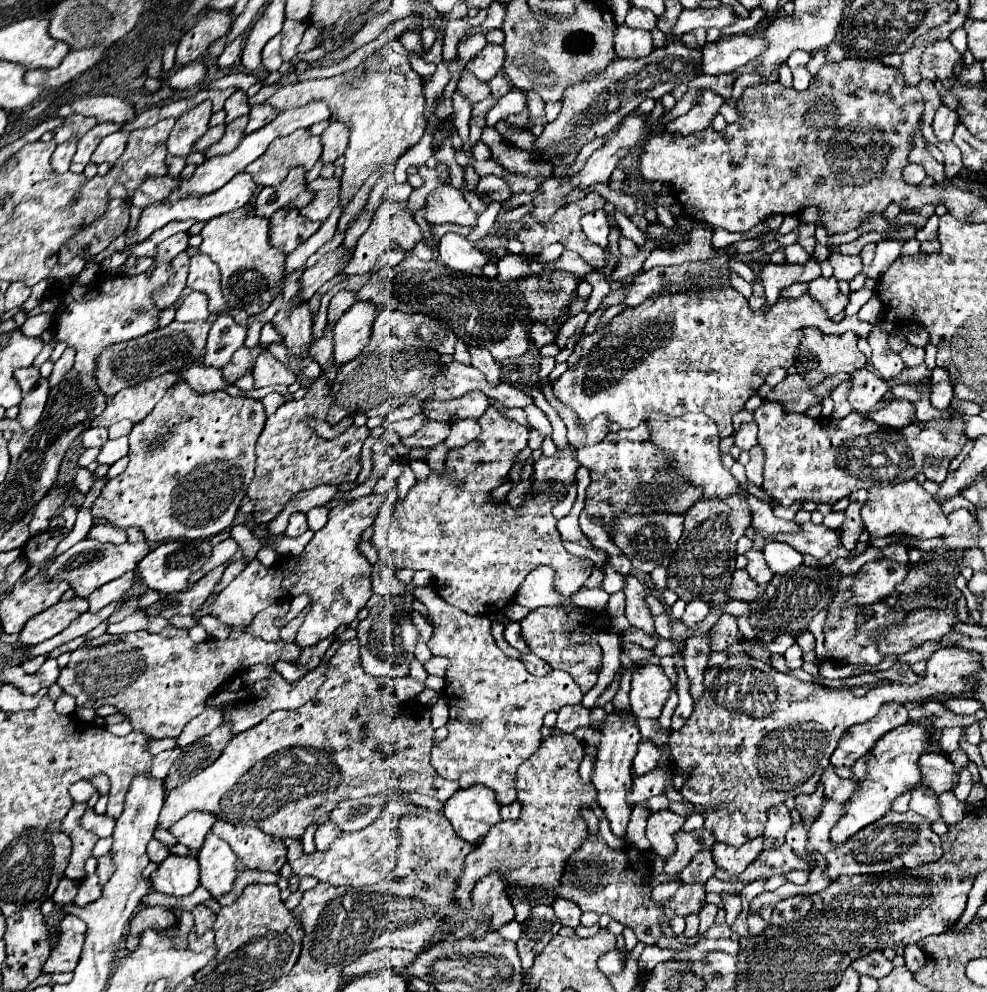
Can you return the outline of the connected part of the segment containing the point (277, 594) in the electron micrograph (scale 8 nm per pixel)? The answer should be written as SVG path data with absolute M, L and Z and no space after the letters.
M372 493L350 501L348 505L330 509L328 523L314 533L304 553L291 556L280 565L266 569L258 563L258 559L252 559L250 565L224 591L220 591L208 609L210 615L216 615L226 625L248 625L258 611L266 609L266 605L282 601L282 595L290 599L306 591L310 593L312 607L298 629L298 645L316 645L320 639L330 637L340 625L352 623L372 595L372 565L356 549L356 543L360 542L363 531L375 522L385 498L383 494Z

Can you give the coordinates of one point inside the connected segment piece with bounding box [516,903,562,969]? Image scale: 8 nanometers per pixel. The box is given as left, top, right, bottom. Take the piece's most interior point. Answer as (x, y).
(542, 924)

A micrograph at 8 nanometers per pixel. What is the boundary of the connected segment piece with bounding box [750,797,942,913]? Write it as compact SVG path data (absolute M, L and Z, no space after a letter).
M824 797L824 805L820 809L820 815L812 821L810 829L808 829L806 849L808 849L808 853L822 853L822 857L826 859L826 867L822 869L822 867L814 865L814 869L812 869L812 873L809 873L809 879L805 885L798 886L786 883L780 889L772 891L770 903L768 903L768 895L760 893L750 903L752 913L760 913L762 905L778 905L780 901L795 895L814 894L826 889L828 883L832 883L836 877L840 877L840 863L844 865L842 875L858 875L858 873L864 875L864 873L884 873L884 871L912 869L912 867L918 867L922 863L930 863L934 859L940 859L940 855L942 855L942 841L930 829L930 821L926 817L914 813L914 811L908 811L908 813L890 811L890 815L886 815L882 821L876 823L876 829L872 831L872 835L854 835L848 841L844 841L840 845L834 845L830 841L830 829L838 823L838 819L844 815L844 811L846 811L846 803L838 803L830 797Z

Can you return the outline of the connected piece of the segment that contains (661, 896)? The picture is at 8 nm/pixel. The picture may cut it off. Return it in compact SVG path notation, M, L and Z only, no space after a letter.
M673 881L671 884L660 884L653 888L651 893L653 900L658 903L665 903L669 900L679 888L680 884L675 883L679 883L679 881Z

